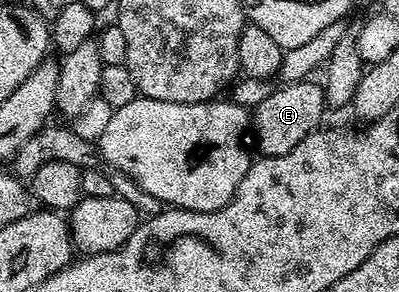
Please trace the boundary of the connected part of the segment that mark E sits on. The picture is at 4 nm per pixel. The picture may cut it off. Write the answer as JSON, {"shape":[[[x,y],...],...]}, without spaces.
{"shape":[[[306,79],[302,81],[289,81],[280,84],[279,87],[272,88],[271,93],[267,98],[253,109],[253,133],[255,129],[255,137],[259,140],[259,153],[265,157],[273,155],[285,155],[289,151],[293,151],[293,147],[297,147],[297,143],[301,143],[301,139],[305,139],[305,135],[315,132],[320,128],[325,112],[324,102],[324,86],[317,83],[314,85],[314,80]]]}

